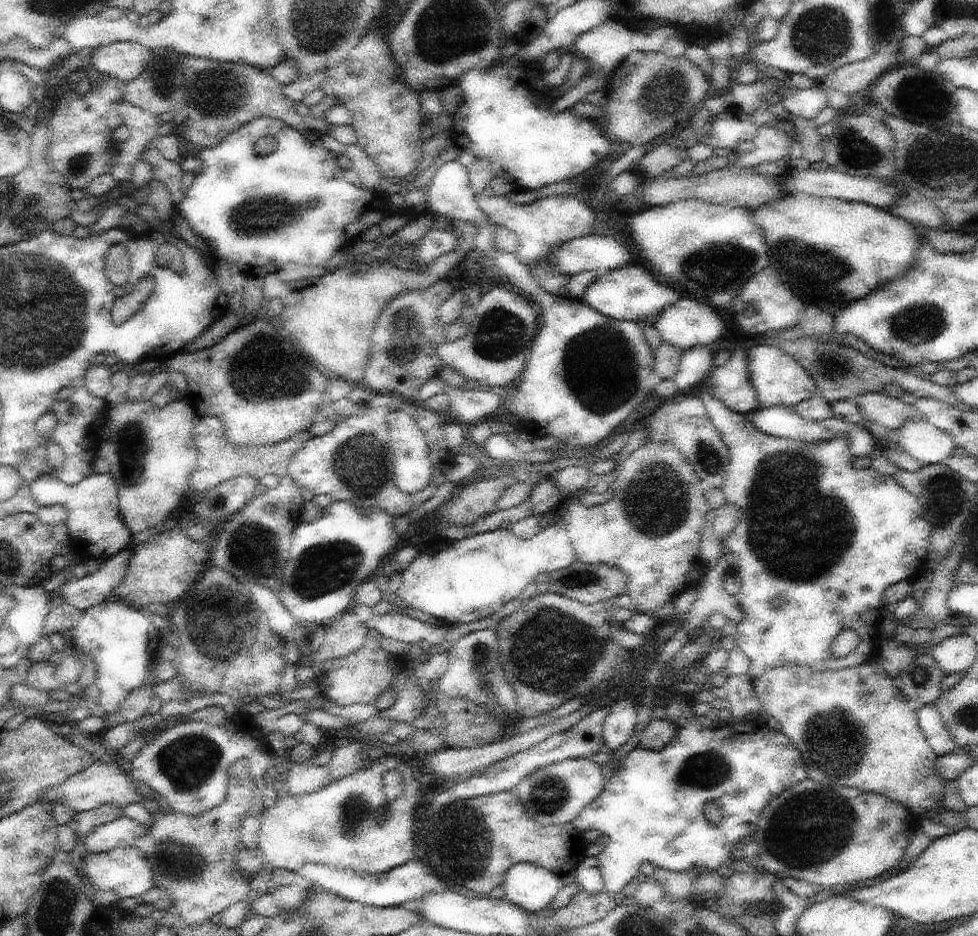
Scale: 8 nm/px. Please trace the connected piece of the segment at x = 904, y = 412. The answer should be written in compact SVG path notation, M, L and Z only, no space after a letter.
M882 391L867 392L855 400L871 423L879 423L894 431L898 431L905 422L925 420L916 405L904 403L902 399L885 395Z

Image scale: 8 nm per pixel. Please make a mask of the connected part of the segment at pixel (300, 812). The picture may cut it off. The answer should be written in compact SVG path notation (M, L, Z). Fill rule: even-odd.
M384 755L378 760L368 762L360 770L353 772L351 775L332 781L327 787L320 789L317 793L310 793L309 795L292 795L277 798L274 805L269 809L263 809L263 817L261 818L261 829L259 830L259 845L257 848L263 853L264 866L269 869L269 865L273 865L273 868L284 867L288 870L296 872L306 863L314 864L325 864L326 866L340 869L345 868L346 870L358 871L358 874L376 874L382 873L386 870L393 869L394 867L403 865L408 861L416 858L414 856L414 812L416 812L416 806L418 806L418 800L422 796L423 792L420 790L420 783L414 778L414 773L410 766L406 764L406 761L400 758L400 755ZM389 770L397 770L402 774L404 778L405 787L403 791L393 800L389 801L384 795L384 786L382 785L382 778L384 774Z

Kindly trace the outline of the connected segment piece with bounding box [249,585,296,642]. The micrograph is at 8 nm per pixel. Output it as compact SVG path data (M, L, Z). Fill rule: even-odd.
M251 585L249 588L252 600L258 605L269 620L272 630L286 642L291 638L296 622L281 598L269 588L262 585Z

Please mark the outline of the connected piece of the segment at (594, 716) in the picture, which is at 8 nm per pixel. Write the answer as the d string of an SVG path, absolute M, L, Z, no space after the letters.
M609 708L594 709L588 716L580 719L574 726L563 730L561 733L549 736L546 740L539 742L529 749L517 752L498 762L491 764L484 772L474 774L472 778L456 784L456 794L460 798L476 798L482 794L499 793L502 791L513 791L530 773L542 767L562 762L566 759L578 757L590 757L598 751L605 750L603 739L603 726L609 713Z

